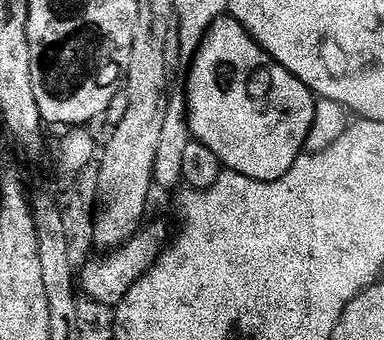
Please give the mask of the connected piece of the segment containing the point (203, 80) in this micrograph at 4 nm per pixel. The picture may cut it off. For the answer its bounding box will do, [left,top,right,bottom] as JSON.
[186,16,318,182]

